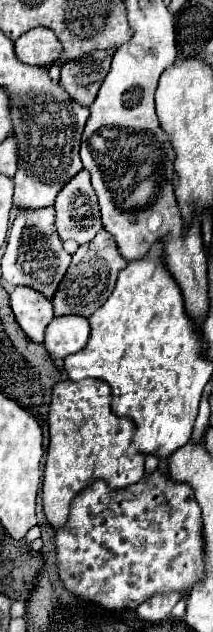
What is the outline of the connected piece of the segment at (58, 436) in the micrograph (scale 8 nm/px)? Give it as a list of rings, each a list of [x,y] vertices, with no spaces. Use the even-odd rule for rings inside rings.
[[[62,380],[52,388],[52,406],[48,412],[50,446],[44,466],[42,504],[48,522],[58,528],[66,522],[68,506],[78,490],[102,478],[110,488],[120,490],[136,484],[144,474],[144,456],[130,452],[136,434],[134,420],[118,418],[110,408],[110,386],[102,380]]]

